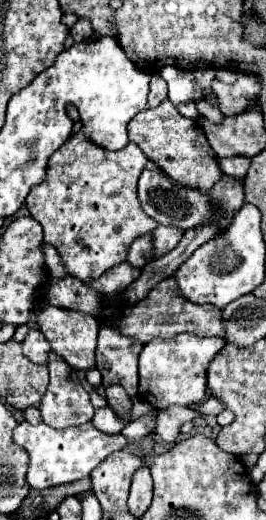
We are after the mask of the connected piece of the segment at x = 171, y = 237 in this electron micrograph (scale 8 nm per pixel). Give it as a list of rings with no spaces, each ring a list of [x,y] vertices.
[[[157,226],[153,230],[153,242],[155,242],[155,256],[161,258],[167,252],[171,252],[181,240],[181,232],[177,232],[177,228],[165,228],[165,226]]]

